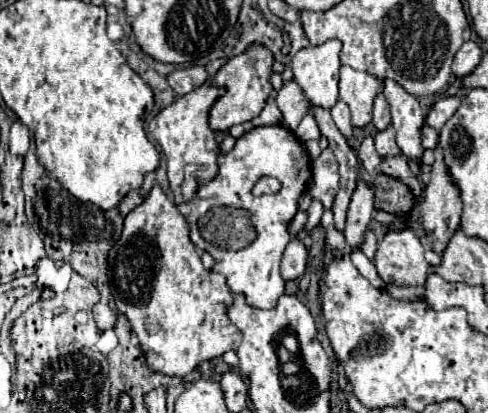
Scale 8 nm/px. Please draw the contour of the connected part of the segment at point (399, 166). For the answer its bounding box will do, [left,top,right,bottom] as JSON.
[381,155,421,199]

